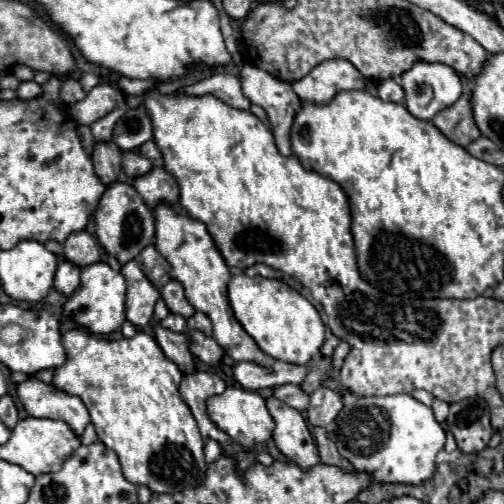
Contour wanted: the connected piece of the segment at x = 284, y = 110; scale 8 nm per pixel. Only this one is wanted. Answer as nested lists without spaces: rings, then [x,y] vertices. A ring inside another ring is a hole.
[[[244,64],[240,68],[240,82],[242,82],[242,92],[244,96],[252,102],[252,104],[258,104],[266,110],[268,114],[268,120],[270,120],[270,126],[272,126],[272,132],[274,132],[274,138],[276,138],[276,146],[278,150],[284,154],[284,156],[290,156],[292,150],[290,150],[290,128],[292,128],[292,122],[294,122],[294,116],[296,112],[300,110],[302,102],[300,98],[296,96],[296,92],[292,90],[292,86],[288,82],[282,82],[282,80],[276,80],[272,74],[252,66],[252,64]]]

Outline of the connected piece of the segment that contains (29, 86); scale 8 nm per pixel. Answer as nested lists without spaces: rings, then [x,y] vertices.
[[[22,81],[16,89],[16,96],[23,100],[32,100],[42,95],[41,85],[34,81]]]

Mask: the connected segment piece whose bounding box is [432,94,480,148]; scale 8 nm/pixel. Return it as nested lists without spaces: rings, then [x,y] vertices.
[[[462,94],[456,104],[448,106],[444,112],[438,112],[432,120],[432,124],[454,144],[468,146],[472,140],[480,136],[480,130],[476,128],[476,122],[472,120],[472,102],[468,100],[468,94]]]

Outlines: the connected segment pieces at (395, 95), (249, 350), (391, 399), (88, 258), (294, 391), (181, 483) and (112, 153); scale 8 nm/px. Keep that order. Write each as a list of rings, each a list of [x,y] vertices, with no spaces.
[[[392,78],[382,80],[378,84],[378,96],[382,100],[390,100],[390,102],[404,102],[404,90],[402,90],[402,86],[396,80],[392,80]]]
[[[156,208],[154,218],[156,218],[156,250],[170,262],[172,266],[170,276],[184,284],[188,302],[212,320],[214,340],[236,362],[248,360],[268,368],[272,364],[270,358],[258,348],[252,336],[248,336],[242,324],[234,318],[234,312],[228,304],[228,290],[226,290],[230,282],[230,270],[224,258],[220,256],[218,248],[212,244],[212,236],[208,236],[208,230],[204,228],[204,224],[176,212],[176,208]]]
[[[410,394],[370,398],[350,396],[336,418],[334,440],[338,452],[352,462],[356,470],[372,472],[376,482],[422,484],[424,480],[430,480],[436,470],[436,454],[444,448],[446,434],[434,420],[432,408]]]
[[[86,230],[74,232],[72,236],[68,236],[66,242],[64,242],[60,260],[74,262],[80,268],[98,262],[100,260],[100,250],[98,250],[98,244],[96,244],[94,236],[88,234]]]
[[[284,384],[280,388],[274,388],[274,396],[282,402],[286,402],[288,406],[296,408],[298,412],[304,412],[308,408],[308,400],[310,396],[296,384]]]
[[[74,328],[62,334],[62,344],[66,350],[66,362],[54,370],[52,384],[84,400],[100,442],[118,454],[128,482],[144,484],[152,492],[168,494],[196,486],[204,480],[204,440],[190,408],[178,392],[183,373],[172,360],[166,358],[150,334],[138,332],[132,338],[110,340],[104,336],[94,336],[82,328]]]
[[[96,142],[92,150],[92,160],[96,174],[104,184],[112,184],[122,170],[122,152],[108,142]]]

